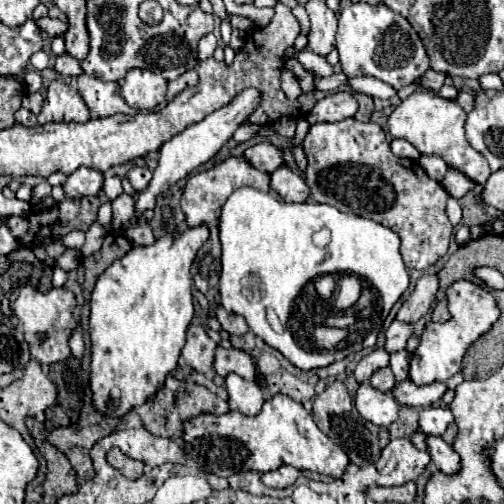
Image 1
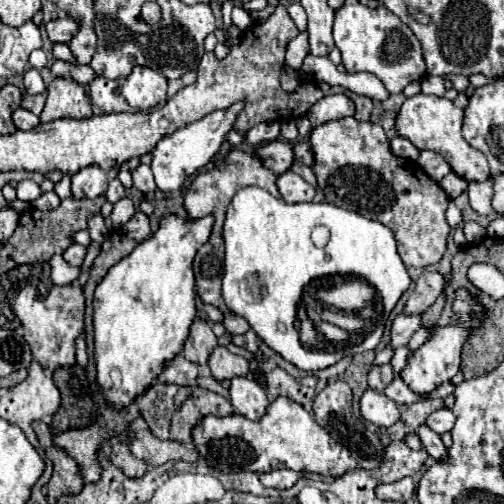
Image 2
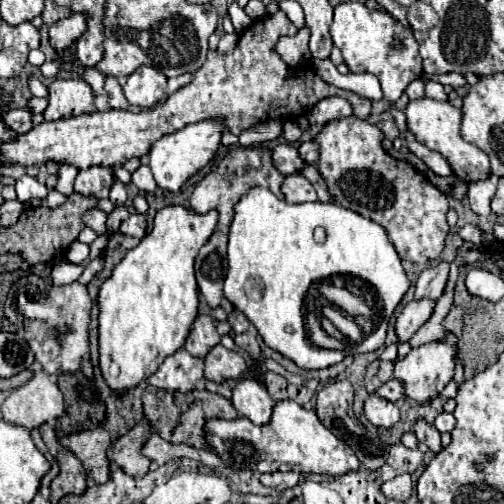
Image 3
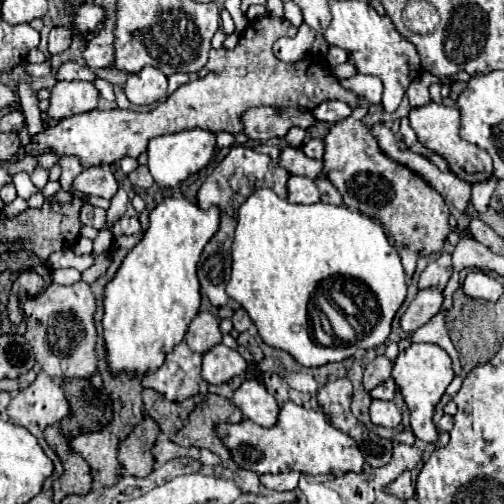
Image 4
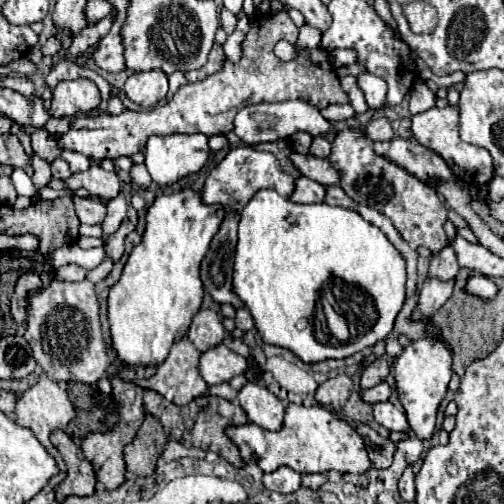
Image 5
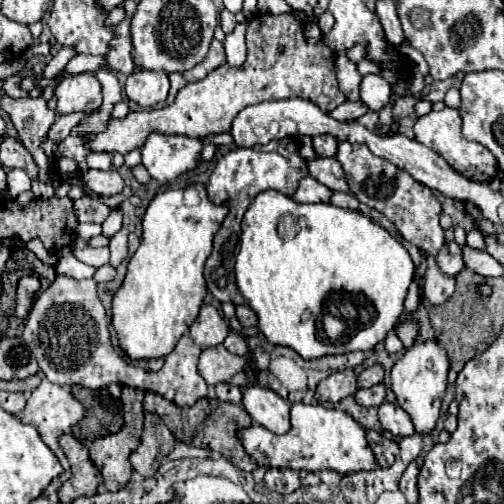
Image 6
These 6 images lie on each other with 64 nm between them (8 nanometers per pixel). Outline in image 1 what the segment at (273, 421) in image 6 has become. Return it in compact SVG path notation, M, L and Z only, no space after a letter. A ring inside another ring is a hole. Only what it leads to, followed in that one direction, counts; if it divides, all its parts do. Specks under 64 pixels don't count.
M228 374L226 376L226 390L230 396L230 406L234 410L240 410L246 416L256 416L260 408L264 406L264 396L262 390L256 382L244 380L238 374Z

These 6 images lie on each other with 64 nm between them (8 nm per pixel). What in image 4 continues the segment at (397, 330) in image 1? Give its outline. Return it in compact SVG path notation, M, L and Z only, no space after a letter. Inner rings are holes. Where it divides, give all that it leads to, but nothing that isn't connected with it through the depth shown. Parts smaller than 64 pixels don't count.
M424 288L418 292L418 296L412 300L410 308L402 316L402 328L406 332L416 332L420 326L424 326L432 316L438 314L444 302L444 292L438 288Z

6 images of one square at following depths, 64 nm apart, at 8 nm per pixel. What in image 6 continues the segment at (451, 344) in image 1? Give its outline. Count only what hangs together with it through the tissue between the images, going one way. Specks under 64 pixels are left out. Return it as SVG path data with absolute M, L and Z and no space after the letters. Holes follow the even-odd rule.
M416 342L412 348L408 348L392 366L390 372L390 388L398 400L398 404L410 414L416 432L426 434L434 430L442 396L446 390L446 376L448 376L448 356L442 346L436 342Z

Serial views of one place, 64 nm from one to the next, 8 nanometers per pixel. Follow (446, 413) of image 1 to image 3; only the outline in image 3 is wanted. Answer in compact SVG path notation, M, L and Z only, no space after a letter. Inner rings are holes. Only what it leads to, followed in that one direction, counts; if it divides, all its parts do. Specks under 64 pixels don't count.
M442 412L442 414L434 420L434 426L436 426L438 432L452 432L452 430L454 430L454 424L456 424L456 420L454 420L454 416L448 414L448 412Z

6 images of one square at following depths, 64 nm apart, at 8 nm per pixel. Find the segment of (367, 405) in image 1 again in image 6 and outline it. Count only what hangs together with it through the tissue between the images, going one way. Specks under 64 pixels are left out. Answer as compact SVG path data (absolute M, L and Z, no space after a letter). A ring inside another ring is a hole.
M382 402L382 406L378 408L378 418L380 418L382 428L388 430L396 438L406 438L416 432L410 416L396 404Z

